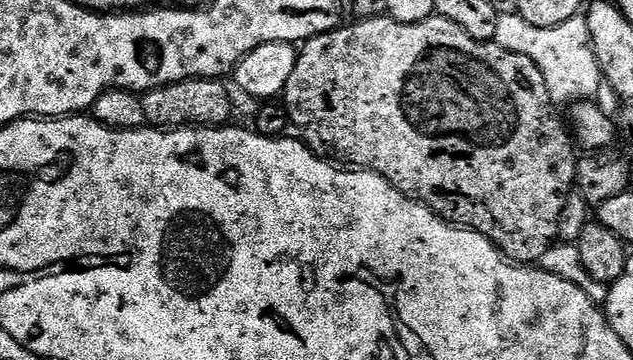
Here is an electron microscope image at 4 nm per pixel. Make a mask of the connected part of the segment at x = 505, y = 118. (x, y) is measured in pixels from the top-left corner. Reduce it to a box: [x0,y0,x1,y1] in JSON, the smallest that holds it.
[283,16,579,264]

